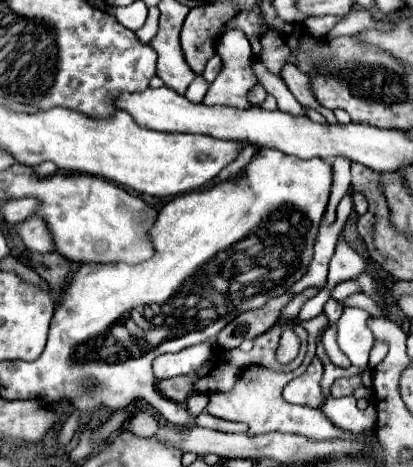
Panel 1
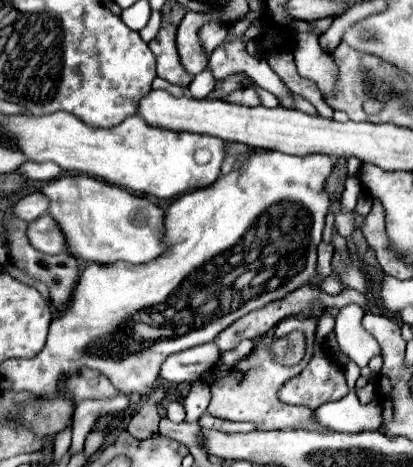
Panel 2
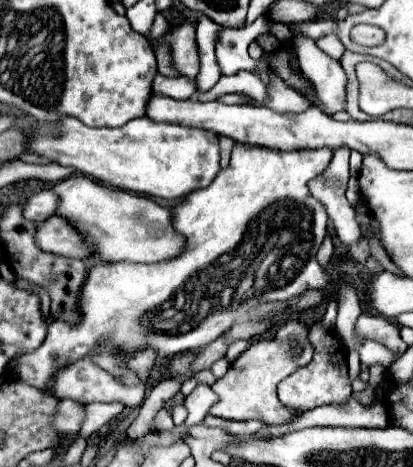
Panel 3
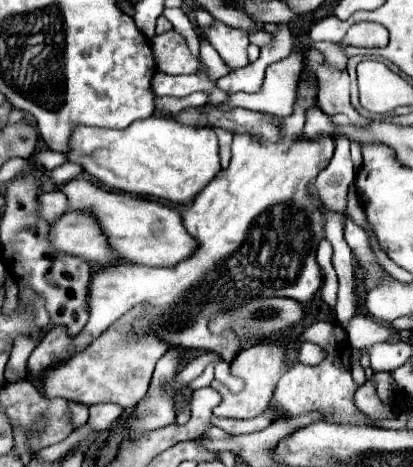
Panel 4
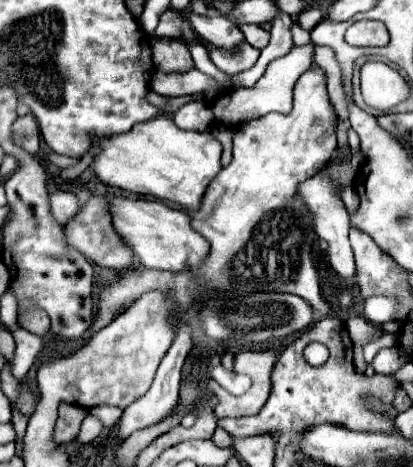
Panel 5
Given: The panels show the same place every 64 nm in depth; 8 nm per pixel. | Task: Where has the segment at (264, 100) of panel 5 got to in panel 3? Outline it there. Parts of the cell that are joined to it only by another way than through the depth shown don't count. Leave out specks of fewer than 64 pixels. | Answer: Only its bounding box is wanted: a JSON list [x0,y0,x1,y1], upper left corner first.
[266,72,312,112]

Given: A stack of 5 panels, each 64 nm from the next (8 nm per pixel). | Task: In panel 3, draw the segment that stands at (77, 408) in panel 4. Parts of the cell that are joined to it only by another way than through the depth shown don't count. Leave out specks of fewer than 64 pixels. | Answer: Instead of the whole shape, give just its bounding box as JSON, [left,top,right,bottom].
[52,400,84,436]

